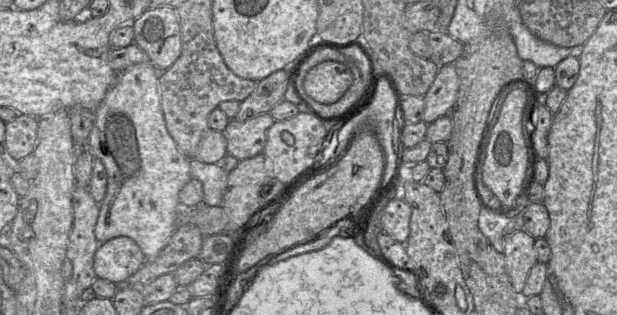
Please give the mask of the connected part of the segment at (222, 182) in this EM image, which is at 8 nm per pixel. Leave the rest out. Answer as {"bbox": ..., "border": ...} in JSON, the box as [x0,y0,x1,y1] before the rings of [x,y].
{"bbox":[190,159,228,206],"border":[[[190,159],[191,178],[199,180],[203,187],[203,204],[220,206],[228,181],[228,173],[217,164],[207,164]]]}

